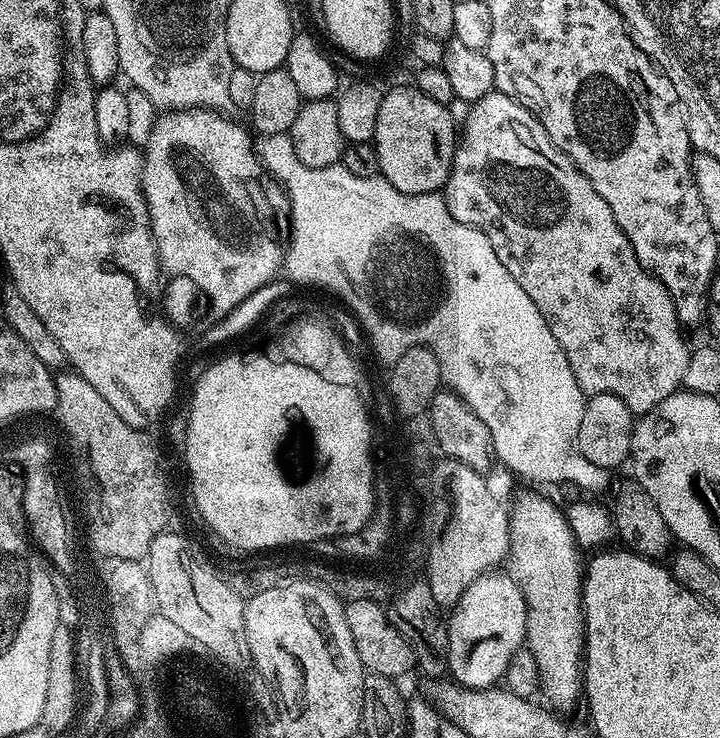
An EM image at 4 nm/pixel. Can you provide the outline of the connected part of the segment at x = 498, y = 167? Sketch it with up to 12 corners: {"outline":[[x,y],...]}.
{"outline":[[469,108],[442,195],[588,396],[681,391],[670,294],[542,122]]}

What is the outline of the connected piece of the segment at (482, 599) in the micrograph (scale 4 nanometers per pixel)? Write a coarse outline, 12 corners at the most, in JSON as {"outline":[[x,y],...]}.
{"outline":[[507,571],[472,582],[446,620],[451,679],[497,687],[525,647]]}

